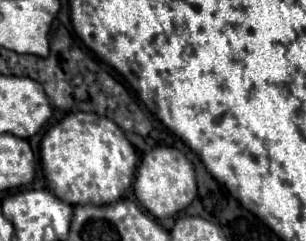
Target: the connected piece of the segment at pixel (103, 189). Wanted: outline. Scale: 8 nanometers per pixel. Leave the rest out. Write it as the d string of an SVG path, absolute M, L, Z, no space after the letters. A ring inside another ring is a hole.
M68 113L52 127L40 143L40 159L50 191L72 205L114 203L132 185L138 153L122 129L108 117L96 113Z

